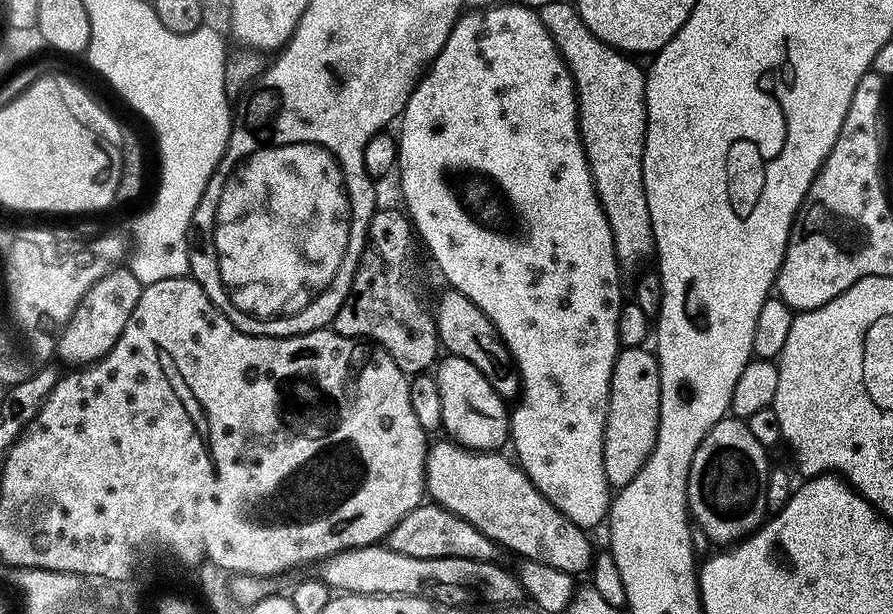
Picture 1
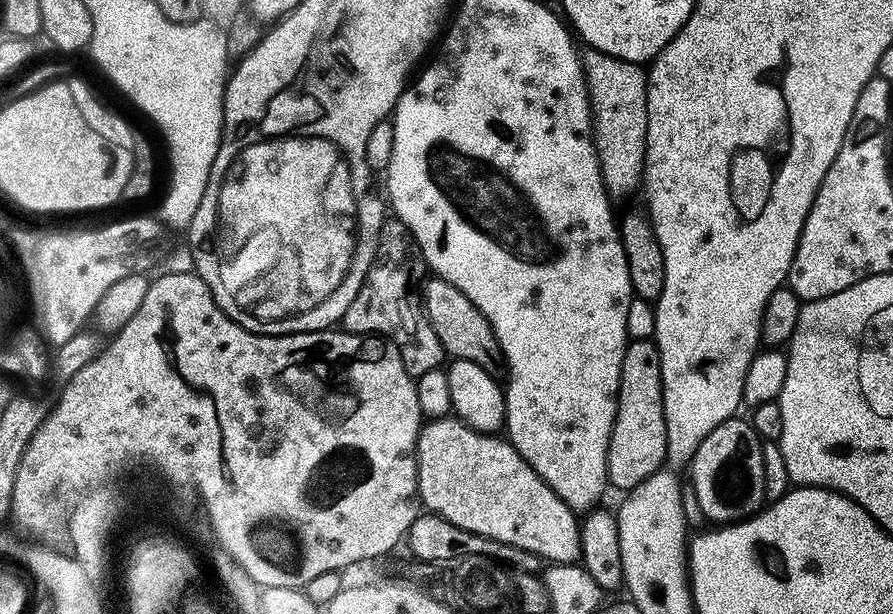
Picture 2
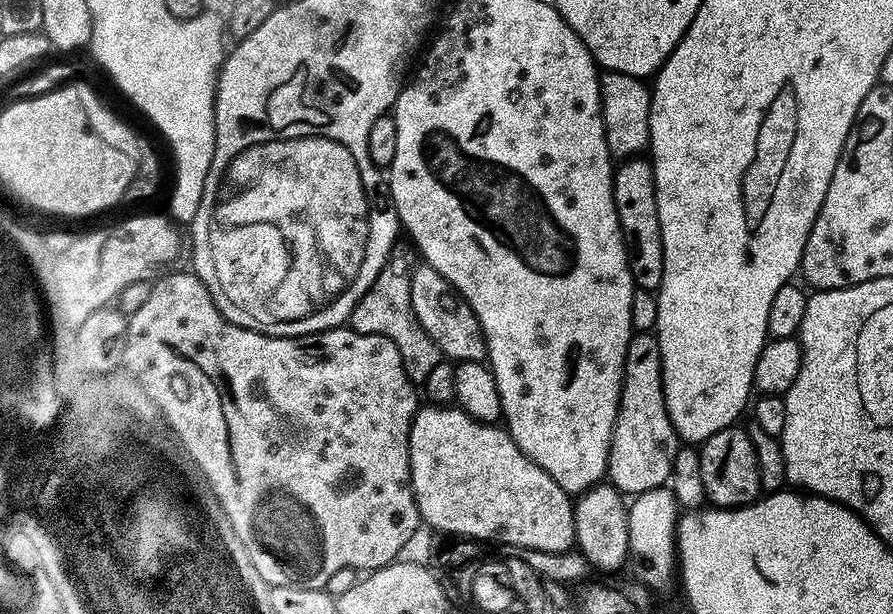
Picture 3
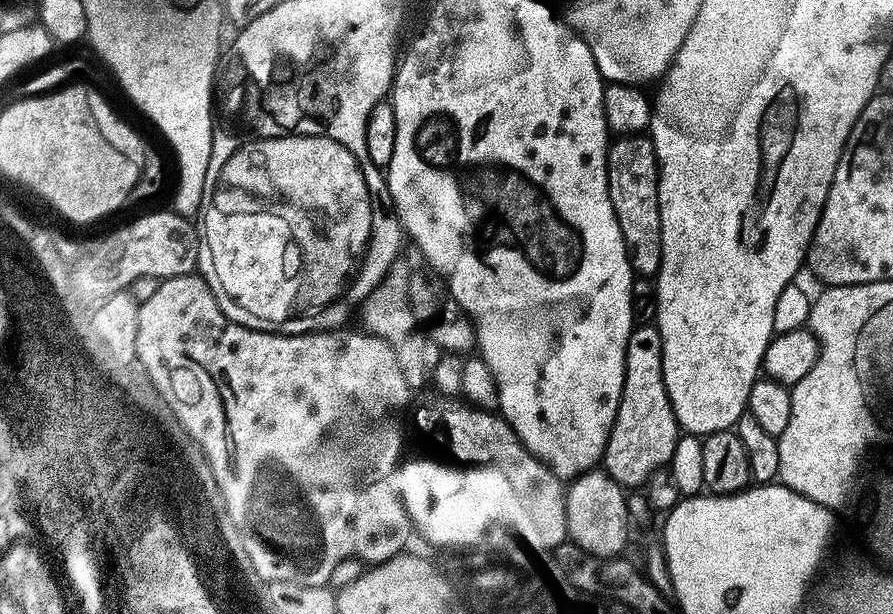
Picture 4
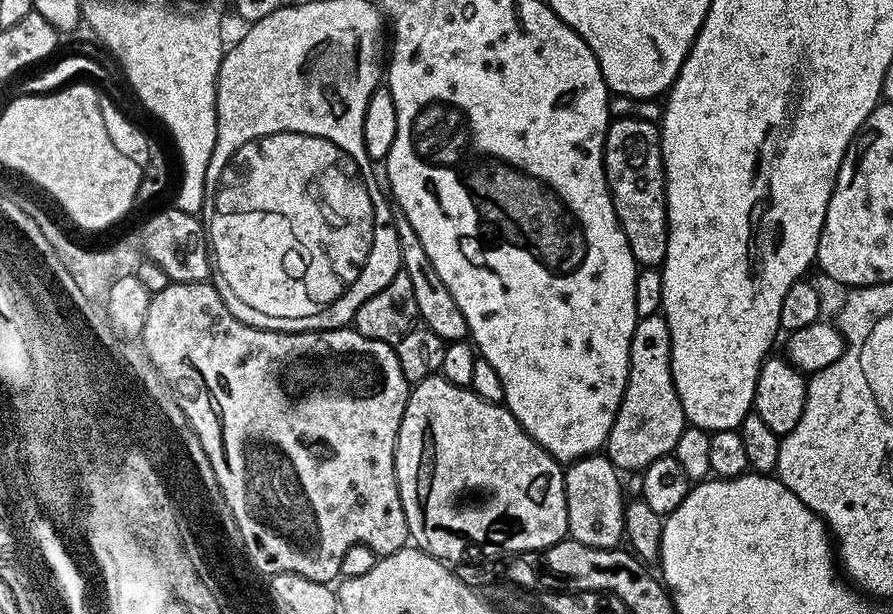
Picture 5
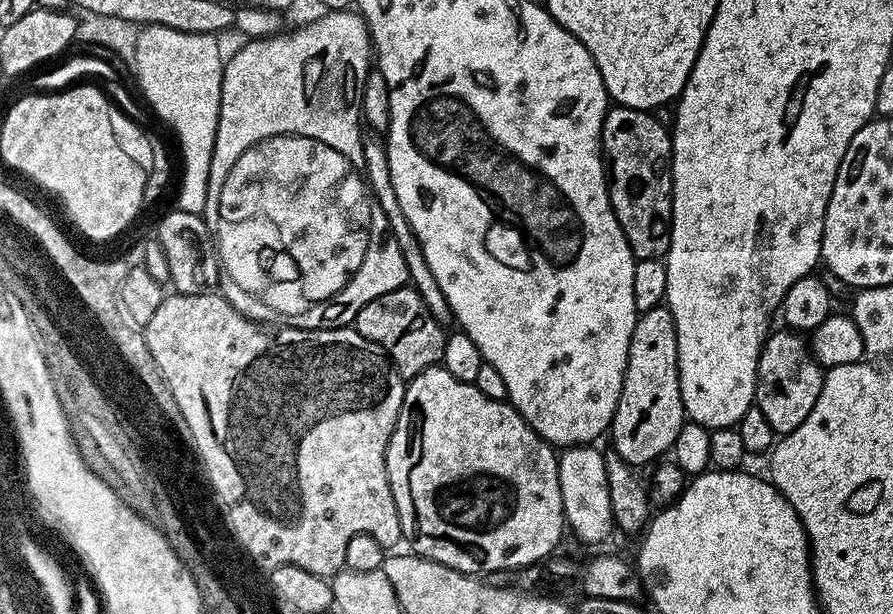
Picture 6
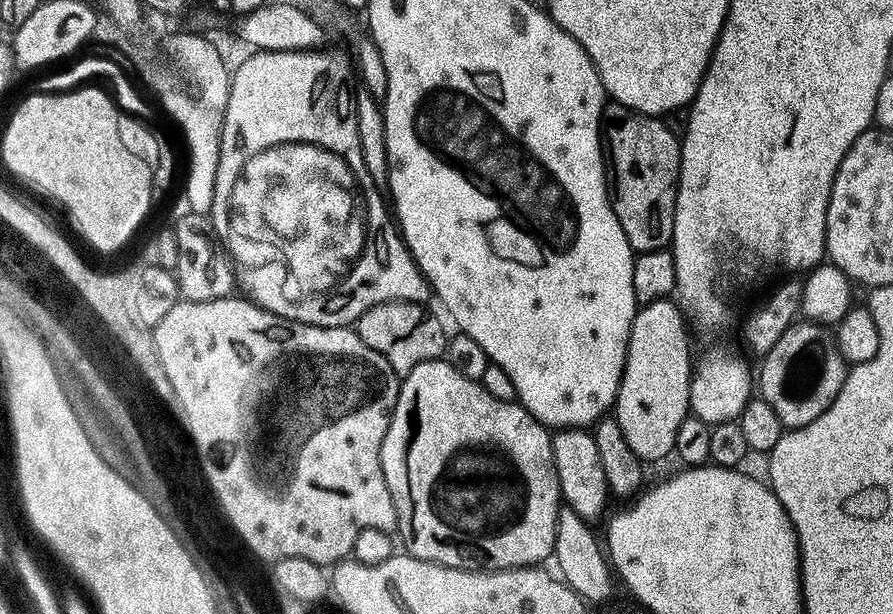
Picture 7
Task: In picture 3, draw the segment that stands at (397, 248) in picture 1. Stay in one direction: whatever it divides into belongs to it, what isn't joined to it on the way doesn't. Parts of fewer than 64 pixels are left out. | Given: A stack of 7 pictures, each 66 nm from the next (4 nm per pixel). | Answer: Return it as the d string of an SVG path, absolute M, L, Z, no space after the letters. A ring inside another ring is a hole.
M389 263L378 274L378 278L372 283L366 295L356 304L356 309L352 311L350 327L354 332L361 332L367 336L384 336L387 340L392 340L404 360L409 377L424 378L434 365L434 358L432 358L434 345L420 323L416 321L410 298L411 285L410 268L404 264Z

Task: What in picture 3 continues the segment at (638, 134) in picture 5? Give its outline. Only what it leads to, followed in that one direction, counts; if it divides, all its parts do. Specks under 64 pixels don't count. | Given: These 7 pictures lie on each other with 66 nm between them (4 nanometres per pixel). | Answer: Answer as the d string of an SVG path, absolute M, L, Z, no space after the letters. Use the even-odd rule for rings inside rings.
M628 158L615 169L612 178L612 197L616 203L616 214L620 217L620 230L626 241L628 268L632 279L644 288L659 289L664 273L664 251L658 226L658 202L652 177L652 166L647 159Z

